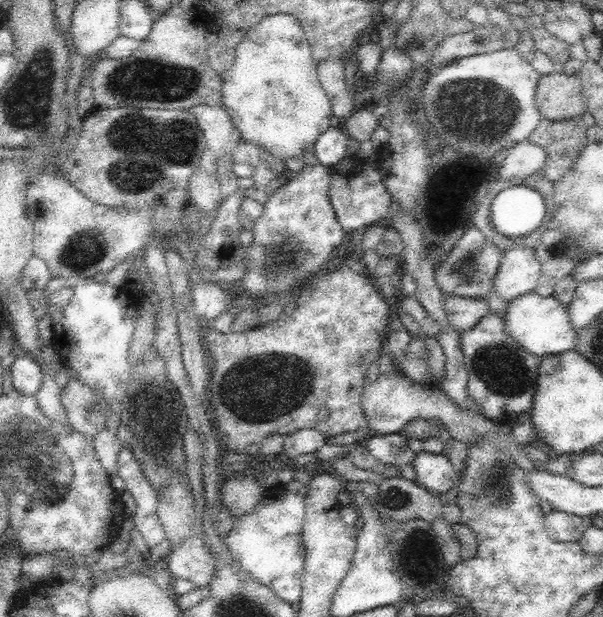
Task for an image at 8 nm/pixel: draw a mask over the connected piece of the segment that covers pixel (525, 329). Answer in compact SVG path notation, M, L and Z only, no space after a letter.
M533 291L509 301L508 307L505 313L507 335L527 351L541 357L563 353L575 347L577 329L571 325L567 307L563 306L555 296L543 297Z

